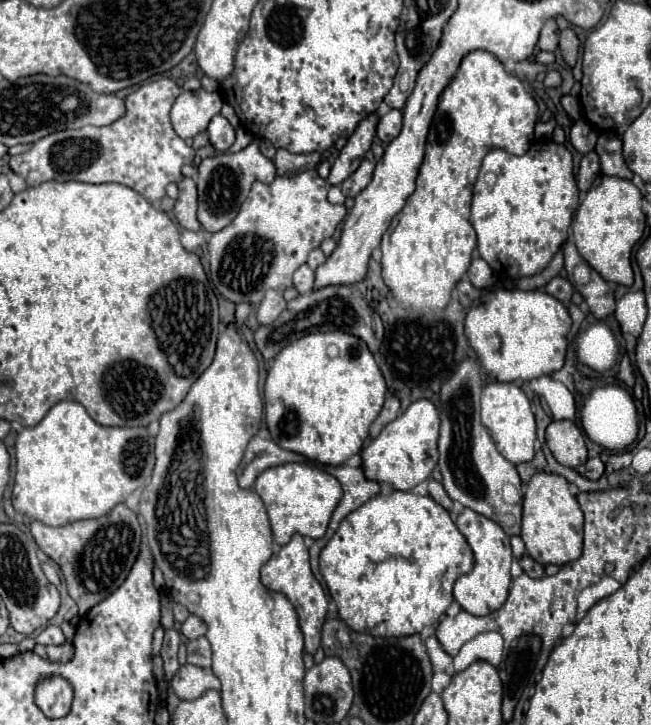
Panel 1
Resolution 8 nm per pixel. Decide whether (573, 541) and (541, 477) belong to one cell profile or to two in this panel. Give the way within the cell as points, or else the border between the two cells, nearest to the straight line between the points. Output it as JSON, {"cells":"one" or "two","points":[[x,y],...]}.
{"cells":"one","points":[[534,494]]}

